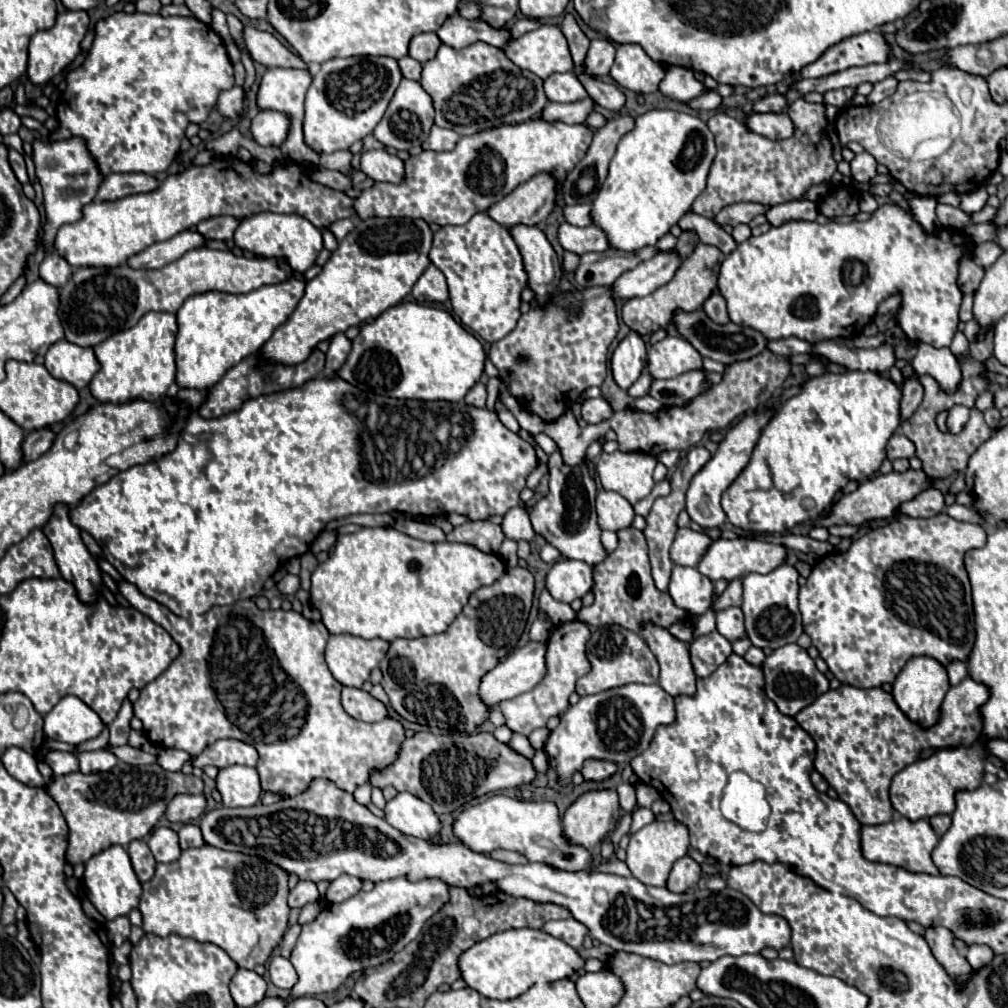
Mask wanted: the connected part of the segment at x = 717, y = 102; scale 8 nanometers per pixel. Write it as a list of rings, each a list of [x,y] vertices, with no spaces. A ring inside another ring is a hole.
[[[707,92],[701,98],[695,98],[687,102],[691,108],[705,108],[705,110],[715,110],[721,106],[721,96],[717,92]]]

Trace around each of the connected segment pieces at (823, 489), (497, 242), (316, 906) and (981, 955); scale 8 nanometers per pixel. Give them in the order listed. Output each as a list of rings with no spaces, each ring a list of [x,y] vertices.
[[[827,372],[819,378],[811,378],[801,394],[783,402],[775,412],[771,422],[763,428],[749,464],[723,492],[721,506],[729,522],[745,532],[783,534],[785,528],[789,530],[795,524],[817,518],[849,480],[863,482],[879,470],[885,460],[885,446],[901,424],[899,402],[901,390],[875,372]]]
[[[477,212],[467,224],[443,226],[435,232],[429,258],[445,274],[453,312],[467,328],[487,342],[497,342],[513,330],[521,316],[519,304],[527,274],[521,254],[505,226],[493,222],[485,212]]]
[[[317,900],[317,902],[311,902],[309,906],[303,906],[301,914],[299,914],[299,924],[307,924],[311,920],[315,920],[315,916],[323,910],[323,902]]]
[[[969,946],[967,960],[975,970],[981,970],[981,966],[987,966],[993,960],[993,950],[989,946]]]

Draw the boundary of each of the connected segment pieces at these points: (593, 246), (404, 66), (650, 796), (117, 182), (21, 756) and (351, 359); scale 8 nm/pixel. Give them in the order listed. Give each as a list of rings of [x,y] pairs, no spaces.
[[[561,224],[559,232],[557,232],[559,244],[575,254],[585,254],[585,252],[605,252],[609,248],[607,236],[603,234],[603,230],[595,224],[585,226],[585,228],[577,228],[571,224]]]
[[[405,56],[405,58],[399,58],[397,62],[399,62],[403,78],[409,78],[409,80],[419,80],[421,78],[421,64],[417,60]]]
[[[641,782],[635,785],[635,790],[638,806],[650,808],[653,802],[655,802],[657,799],[661,797],[657,790]]]
[[[109,174],[103,178],[97,200],[119,200],[139,192],[153,192],[159,186],[157,178],[151,174]]]
[[[9,748],[3,756],[1,762],[5,766],[5,770],[19,782],[23,782],[25,786],[45,786],[43,776],[37,770],[37,762],[35,756],[21,750],[21,748]]]
[[[401,302],[367,322],[339,370],[339,378],[373,394],[391,398],[459,402],[479,382],[485,352],[479,340],[439,308]]]

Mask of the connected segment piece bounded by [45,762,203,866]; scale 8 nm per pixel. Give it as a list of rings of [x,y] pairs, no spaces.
[[[117,762],[109,772],[71,772],[53,776],[45,786],[45,792],[57,802],[69,828],[65,860],[71,866],[85,864],[91,856],[113,844],[127,846],[131,840],[145,838],[165,814],[165,808],[175,794],[203,792],[203,782],[199,778],[189,776],[189,782],[191,786],[187,786],[187,776],[183,772],[167,772],[157,764],[129,766],[125,762]]]

